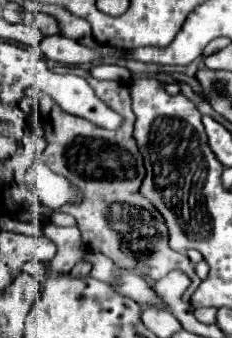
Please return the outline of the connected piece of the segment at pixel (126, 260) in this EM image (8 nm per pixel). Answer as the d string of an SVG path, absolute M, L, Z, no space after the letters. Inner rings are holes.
M79 68L79 76L87 78L87 82L93 86L95 94L115 112L119 112L125 118L125 124L117 130L103 130L91 124L85 118L73 116L57 106L53 98L47 94L35 96L41 104L41 110L49 110L49 122L47 122L47 142L49 142L49 154L47 154L47 166L69 178L75 186L83 190L83 202L79 206L63 206L65 214L71 214L81 230L83 242L91 250L105 252L109 258L113 258L121 268L137 268L141 272L147 272L151 278L163 278L169 274L169 270L181 268L189 274L191 286L183 294L183 302L191 300L191 294L201 284L199 276L195 274L195 266L187 258L187 254L173 252L169 244L165 242L167 226L161 214L155 210L155 206L139 194L141 180L145 176L143 160L137 150L137 144L133 140L133 110L131 110L131 96L129 86L123 82L111 82L111 80L97 80L91 76L87 68Z

